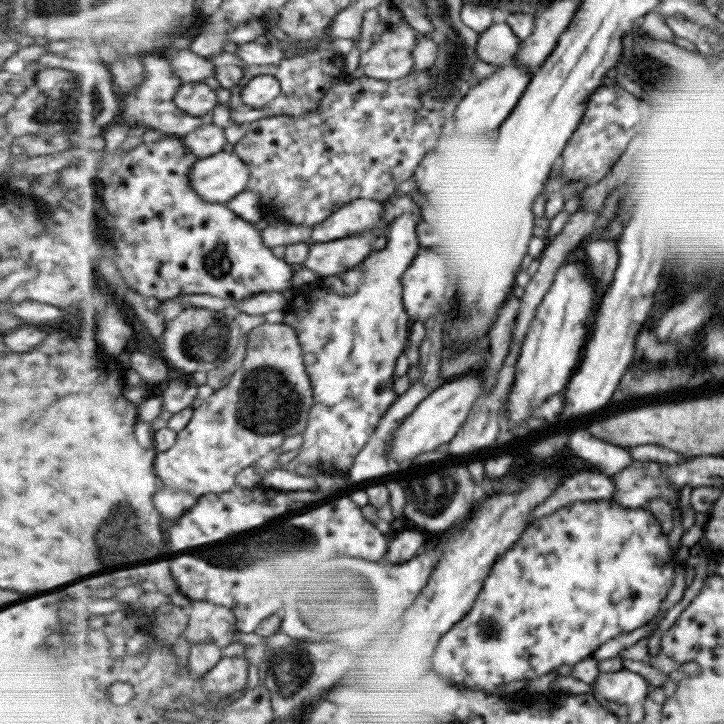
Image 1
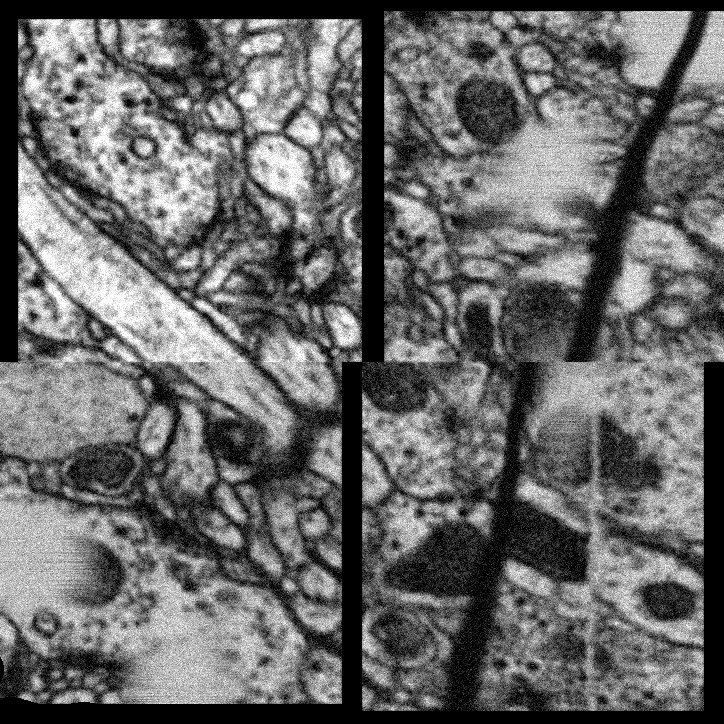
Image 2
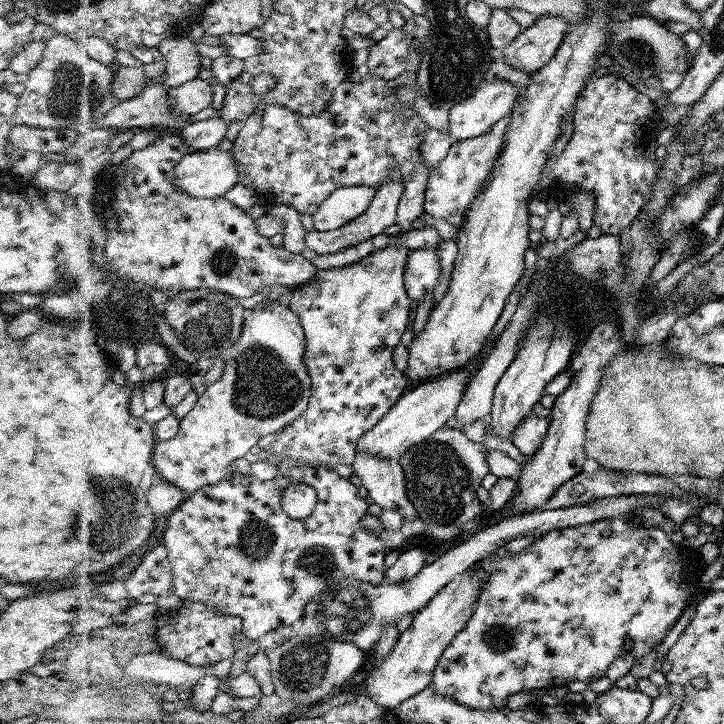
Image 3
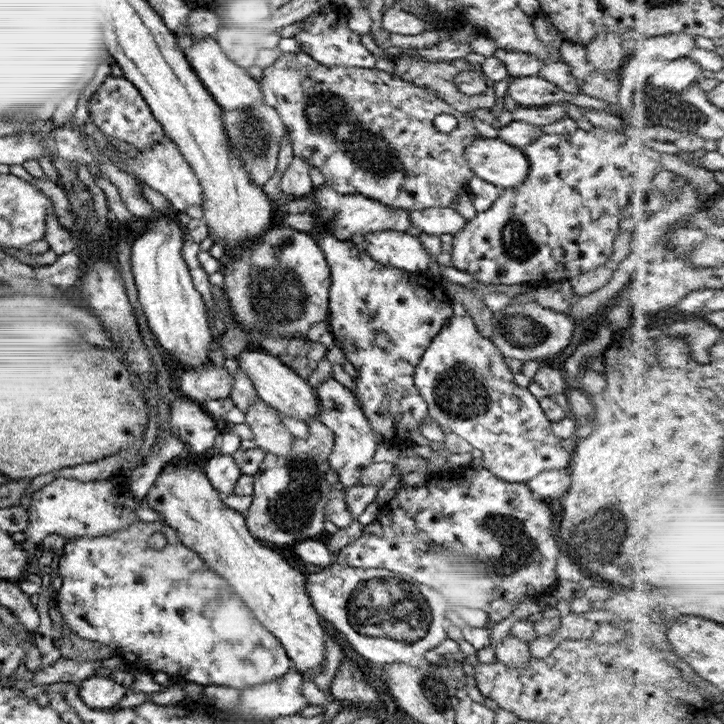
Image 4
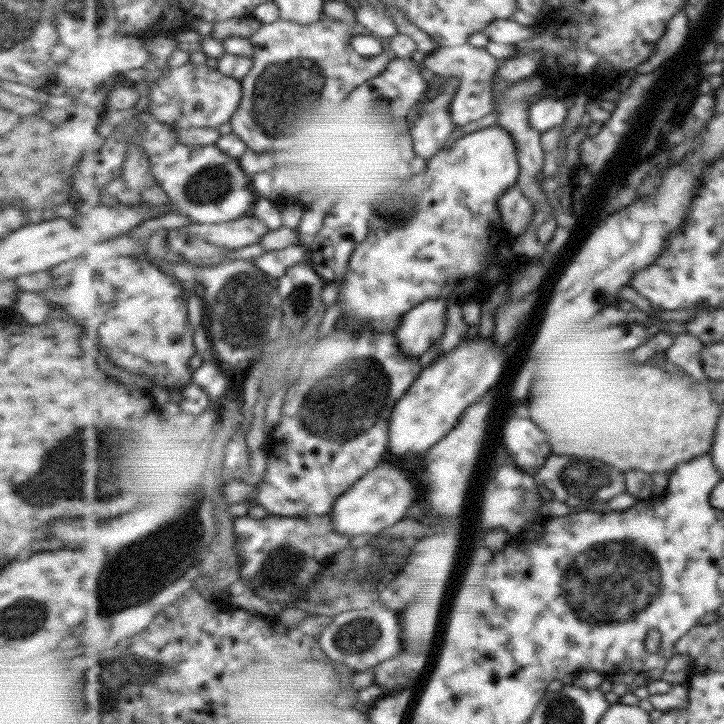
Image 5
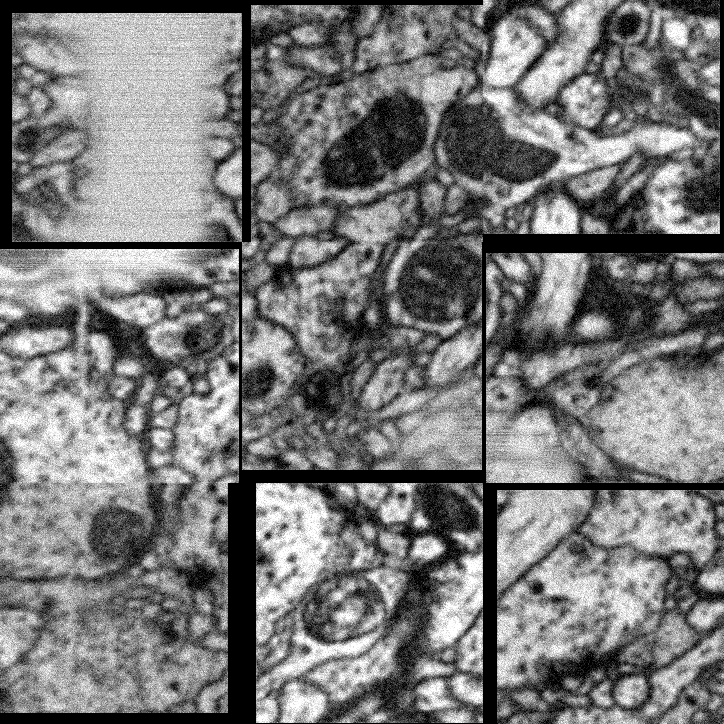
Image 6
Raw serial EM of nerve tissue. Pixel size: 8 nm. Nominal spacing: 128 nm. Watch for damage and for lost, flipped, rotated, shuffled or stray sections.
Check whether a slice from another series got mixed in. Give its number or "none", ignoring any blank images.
none

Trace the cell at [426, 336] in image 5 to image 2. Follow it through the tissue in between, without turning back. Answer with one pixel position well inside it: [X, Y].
[344, 327]

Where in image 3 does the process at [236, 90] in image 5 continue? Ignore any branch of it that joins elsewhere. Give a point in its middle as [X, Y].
[197, 96]

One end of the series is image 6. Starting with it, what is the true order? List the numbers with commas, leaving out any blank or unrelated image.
6, 4, 1, 3, 2, 5

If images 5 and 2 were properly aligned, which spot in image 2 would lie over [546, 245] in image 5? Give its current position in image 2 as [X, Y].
[227, 257]

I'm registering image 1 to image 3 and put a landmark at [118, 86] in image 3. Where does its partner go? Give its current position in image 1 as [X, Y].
[119, 90]

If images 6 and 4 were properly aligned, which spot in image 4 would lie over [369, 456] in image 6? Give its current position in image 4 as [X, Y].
[353, 469]

